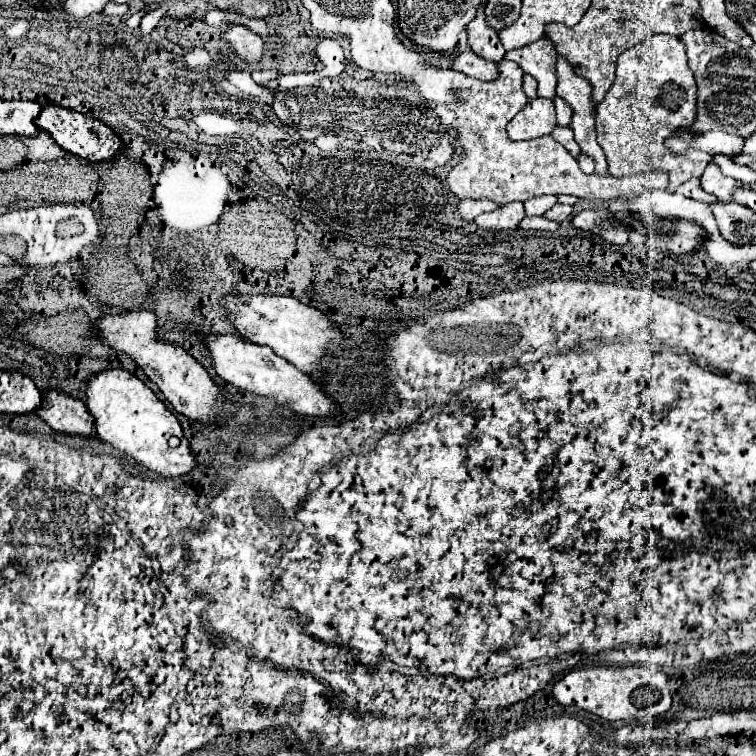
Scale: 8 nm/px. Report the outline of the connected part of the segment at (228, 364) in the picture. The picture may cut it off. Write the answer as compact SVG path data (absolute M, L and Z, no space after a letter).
M209 334L203 340L203 346L207 348L207 356L213 362L215 372L225 380L231 382L237 388L243 388L247 392L255 392L261 396L271 396L279 404L289 406L297 414L305 416L325 416L327 412L337 412L337 404L327 398L321 388L309 380L303 372L299 372L293 364L289 364L285 358L277 356L269 346L249 344L233 334Z

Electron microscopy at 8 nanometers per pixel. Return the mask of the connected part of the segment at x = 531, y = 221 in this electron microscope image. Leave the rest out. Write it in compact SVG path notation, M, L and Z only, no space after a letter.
M525 216L525 218L521 220L519 226L521 226L521 228L531 228L531 230L547 230L547 232L555 232L559 224L557 224L557 222L551 222L551 220L547 220L547 218L543 218L543 216L535 216L535 218Z

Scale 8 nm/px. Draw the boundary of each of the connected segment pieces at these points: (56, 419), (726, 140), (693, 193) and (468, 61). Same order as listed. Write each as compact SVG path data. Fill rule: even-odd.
M43 390L43 402L35 410L51 428L57 432L89 436L93 432L93 416L87 412L85 404L77 398L71 398L63 390Z
M707 132L697 136L695 140L679 140L679 138L669 138L665 144L667 148L671 148L673 152L681 152L681 150L703 150L709 154L721 152L727 156L735 156L741 152L743 148L743 138L733 136L733 134L725 134L725 132Z
M693 178L693 180L685 182L685 184L681 184L681 186L679 186L679 192L681 192L683 196L693 198L693 200L699 200L699 202L707 202L707 204L717 202L717 198L715 198L715 196L707 194L707 192L701 188L701 184L699 184L699 180L697 180L697 178Z
M471 48L453 56L453 70L463 72L463 74L477 78L477 80L487 80L487 82L495 80L499 76L497 62L489 62L489 60L477 56Z

